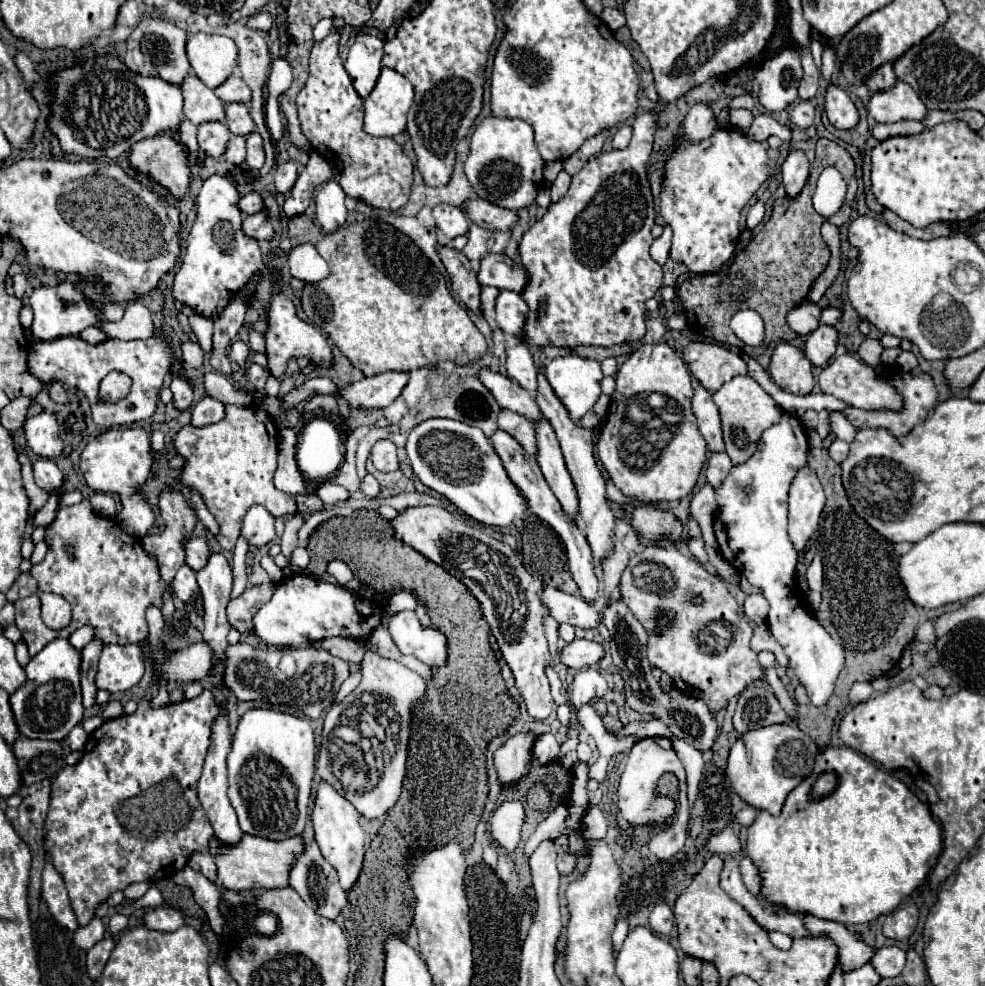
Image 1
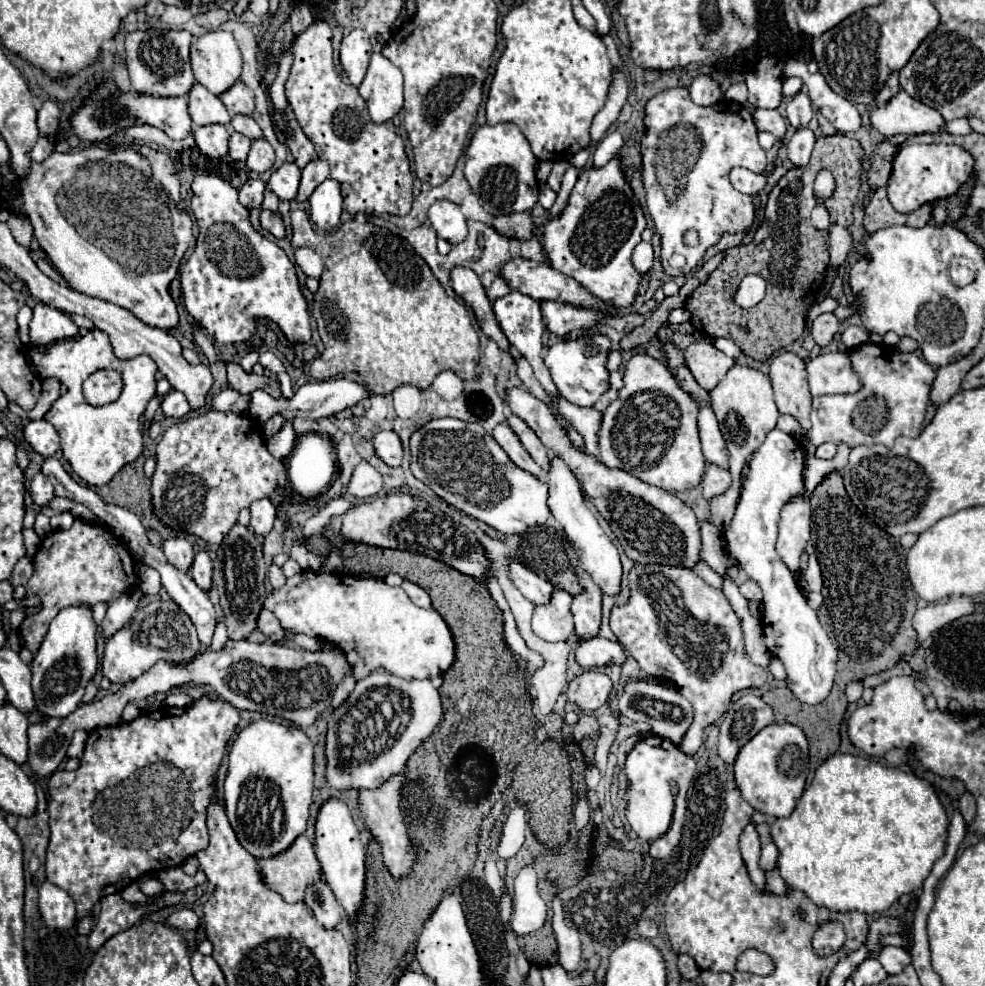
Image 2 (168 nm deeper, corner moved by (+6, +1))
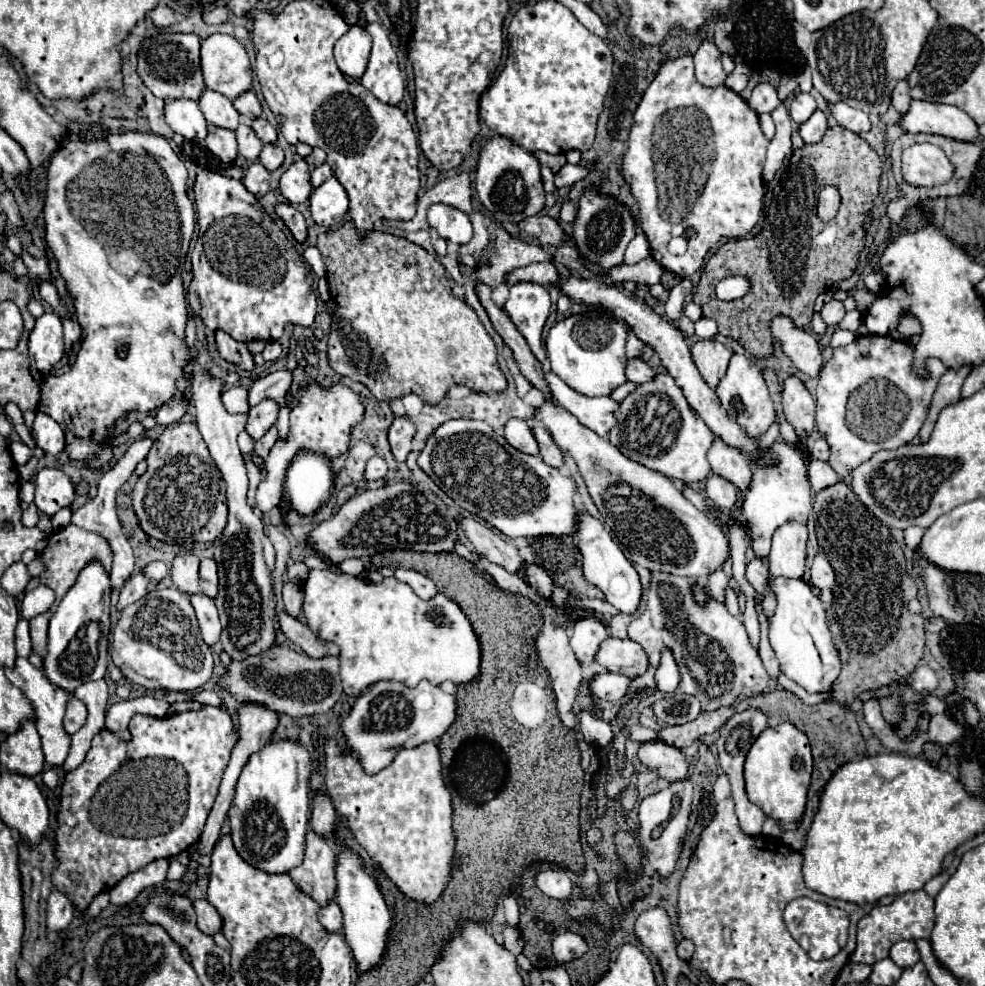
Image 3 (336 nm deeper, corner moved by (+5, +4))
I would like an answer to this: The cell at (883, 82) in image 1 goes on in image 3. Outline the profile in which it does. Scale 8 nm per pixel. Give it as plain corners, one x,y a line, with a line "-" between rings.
899,81
899,85
895,87
893,95
891,95
891,105
901,113
905,115
909,111
909,105
911,105
911,95
909,95
909,85
907,81

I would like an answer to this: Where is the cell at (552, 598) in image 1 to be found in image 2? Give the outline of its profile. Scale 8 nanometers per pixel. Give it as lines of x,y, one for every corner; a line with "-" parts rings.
518,560
512,562
512,580
518,586
518,590
536,606
546,606
552,600
552,594
556,592
556,588
548,580
524,568

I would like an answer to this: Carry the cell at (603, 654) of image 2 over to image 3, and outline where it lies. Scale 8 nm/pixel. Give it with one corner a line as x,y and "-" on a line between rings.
605,639
599,653
597,663
603,665
611,673
621,673
631,679
643,675
649,667
649,659
643,647
631,639

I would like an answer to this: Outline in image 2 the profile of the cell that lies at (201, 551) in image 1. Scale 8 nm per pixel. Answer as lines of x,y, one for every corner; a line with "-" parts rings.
206,550
196,552
194,562
190,566
190,576
194,578
194,582
202,590
210,590
212,588
212,564
210,564
210,558
208,558

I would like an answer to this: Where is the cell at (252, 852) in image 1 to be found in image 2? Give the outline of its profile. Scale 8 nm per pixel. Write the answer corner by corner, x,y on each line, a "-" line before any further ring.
298,836
290,848
286,848
284,852
270,856
270,858
256,858
260,872
262,872
262,880
264,884
278,892
286,902
300,902
304,898
304,888
306,884
312,884
314,880
320,878
320,864
316,860
314,854
314,844
306,838
306,836

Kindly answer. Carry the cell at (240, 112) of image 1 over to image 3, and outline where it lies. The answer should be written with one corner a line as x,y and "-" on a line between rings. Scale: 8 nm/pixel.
257,117
251,121
251,127
255,129
257,137
263,141
263,143
277,143
277,129
263,117

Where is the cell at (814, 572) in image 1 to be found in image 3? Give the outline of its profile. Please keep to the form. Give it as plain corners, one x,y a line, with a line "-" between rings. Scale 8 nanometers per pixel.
817,553
811,565
811,583
817,589
831,589
835,585
835,571
825,553

